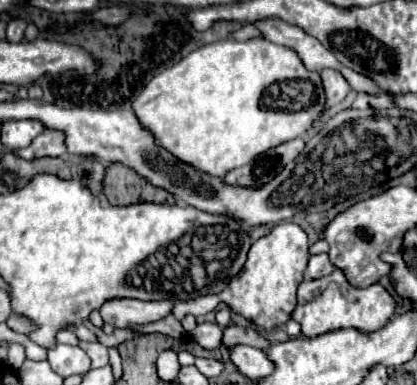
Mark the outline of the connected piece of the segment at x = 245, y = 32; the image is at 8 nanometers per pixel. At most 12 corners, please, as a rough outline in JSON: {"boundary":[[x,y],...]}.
{"boundary":[[245,23],[241,29],[233,31],[229,37],[243,41],[259,37],[253,25]]}

